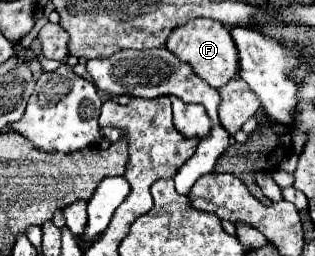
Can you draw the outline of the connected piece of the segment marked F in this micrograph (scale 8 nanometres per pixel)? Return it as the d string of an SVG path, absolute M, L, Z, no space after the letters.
M195 18L189 24L175 28L167 40L167 48L179 56L181 60L189 62L195 70L195 74L199 74L203 80L207 80L209 86L213 88L221 88L225 86L229 80L239 78L239 52L237 46L229 34L229 30L217 22L217 20L209 20L209 18Z

